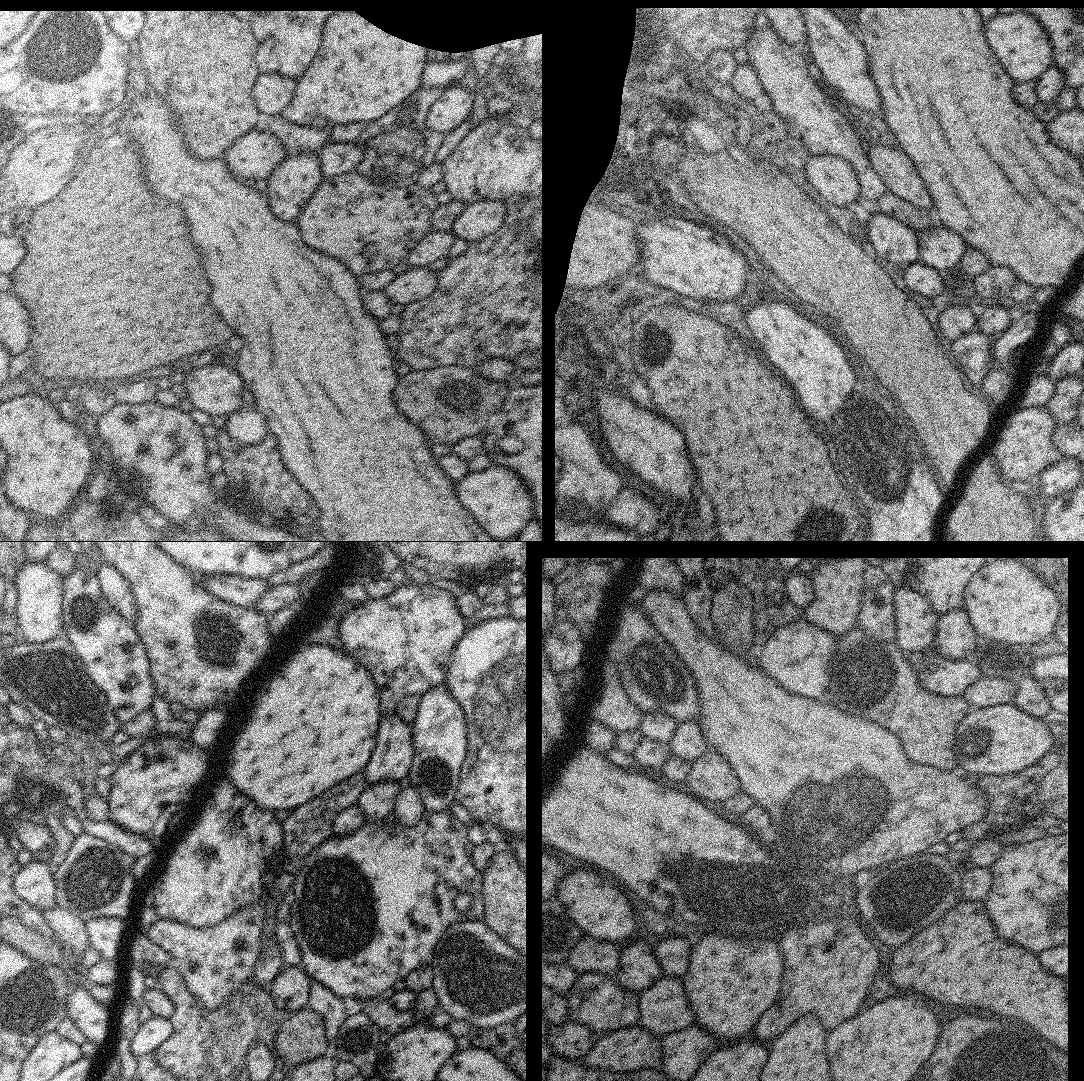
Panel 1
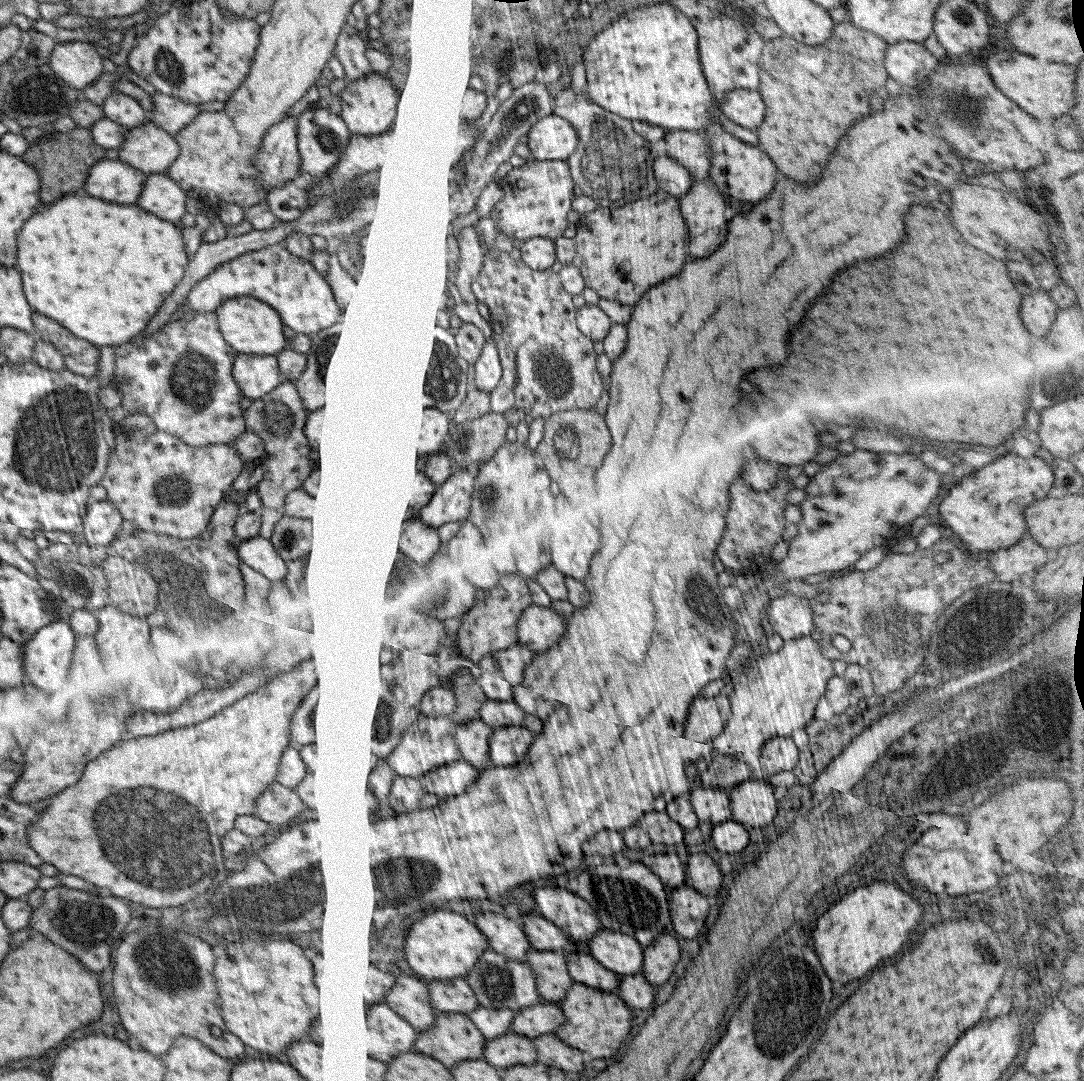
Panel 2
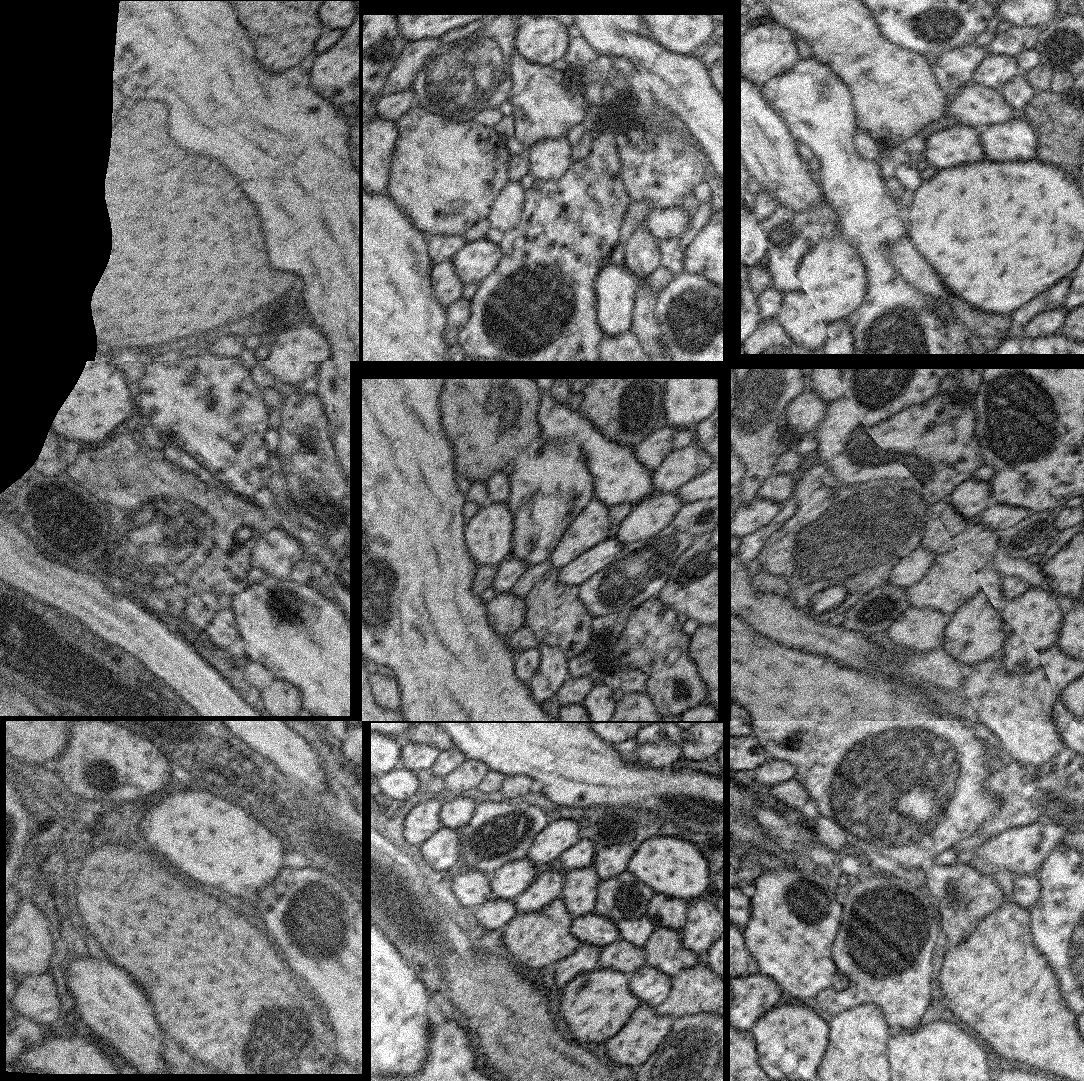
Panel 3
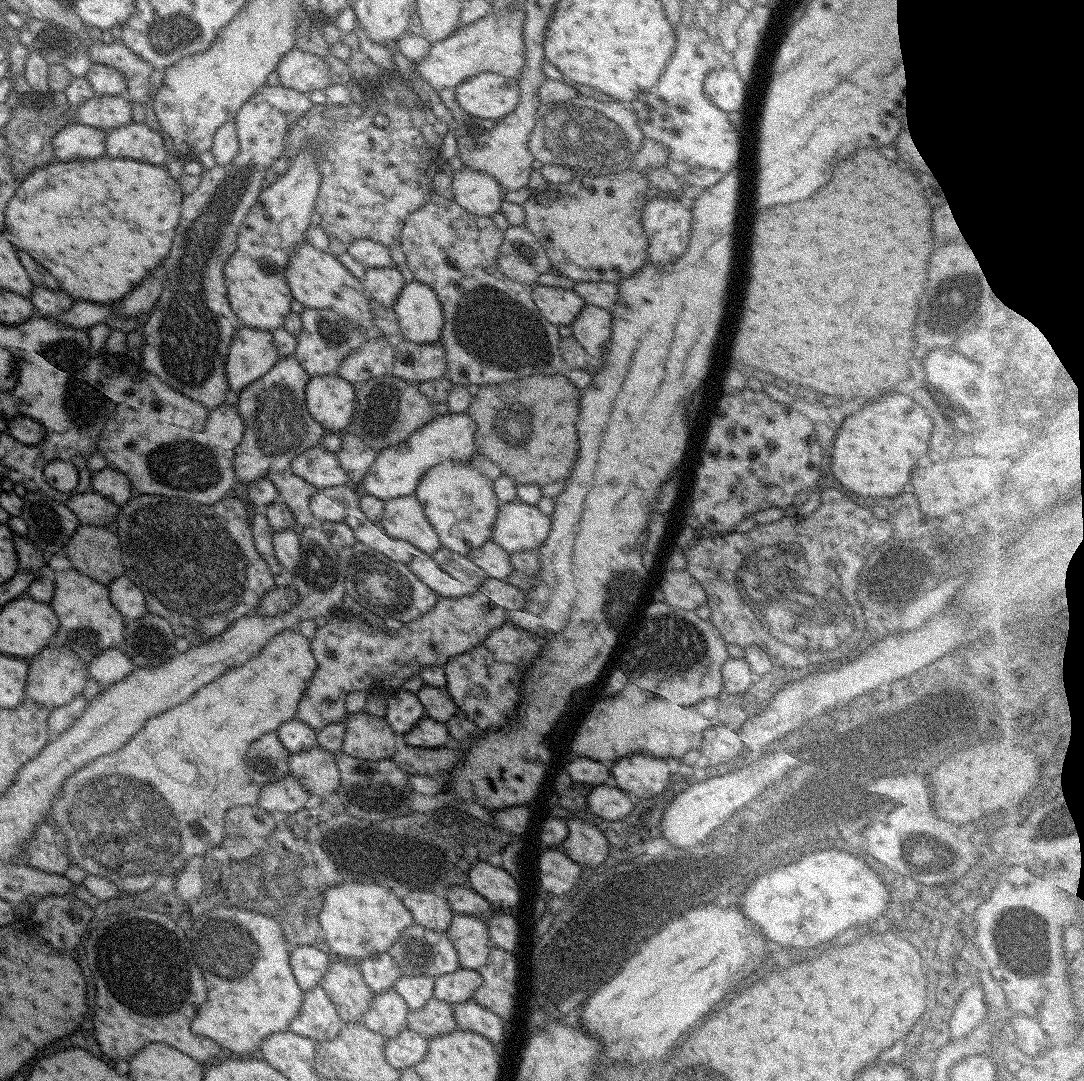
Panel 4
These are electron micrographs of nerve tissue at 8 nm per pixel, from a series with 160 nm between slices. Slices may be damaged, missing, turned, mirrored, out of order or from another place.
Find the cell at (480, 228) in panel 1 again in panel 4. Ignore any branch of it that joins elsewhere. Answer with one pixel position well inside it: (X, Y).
(478, 193)

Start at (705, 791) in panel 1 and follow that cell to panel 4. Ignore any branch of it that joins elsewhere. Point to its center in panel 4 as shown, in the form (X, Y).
(288, 796)

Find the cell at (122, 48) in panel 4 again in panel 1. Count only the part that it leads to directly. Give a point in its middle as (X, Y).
(240, 590)

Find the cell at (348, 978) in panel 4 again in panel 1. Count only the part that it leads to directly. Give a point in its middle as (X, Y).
(638, 969)

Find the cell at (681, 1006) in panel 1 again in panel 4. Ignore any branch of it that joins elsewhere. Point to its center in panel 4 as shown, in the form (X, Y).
(320, 1022)

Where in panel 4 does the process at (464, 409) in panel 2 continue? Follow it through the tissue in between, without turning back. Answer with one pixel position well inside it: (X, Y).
(414, 363)

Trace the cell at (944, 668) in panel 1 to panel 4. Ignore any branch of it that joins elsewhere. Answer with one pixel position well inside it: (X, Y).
(4, 677)

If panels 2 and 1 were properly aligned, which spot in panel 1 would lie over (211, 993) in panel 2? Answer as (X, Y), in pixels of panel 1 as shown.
(782, 976)

